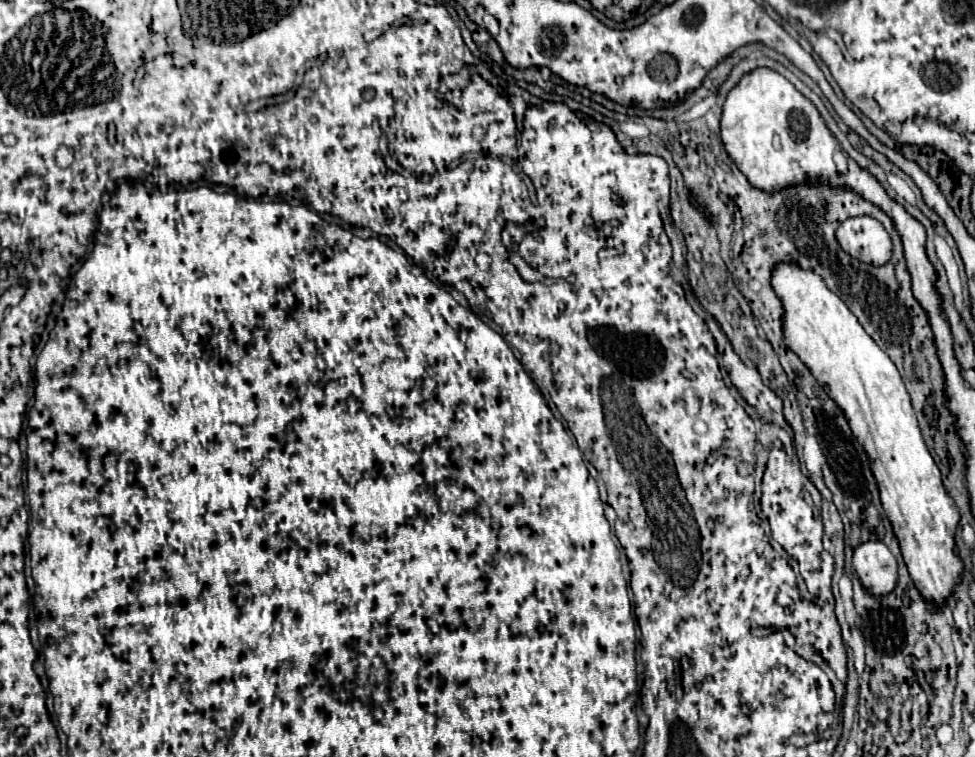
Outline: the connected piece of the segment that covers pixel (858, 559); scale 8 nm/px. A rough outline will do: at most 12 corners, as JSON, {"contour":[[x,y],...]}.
{"contour":[[880,540],[854,550],[852,566],[872,596],[894,592],[896,558]]}

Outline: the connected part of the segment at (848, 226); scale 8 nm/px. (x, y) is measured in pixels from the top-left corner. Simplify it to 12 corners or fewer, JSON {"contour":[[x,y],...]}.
{"contour":[[848,218],[836,238],[864,264],[892,258],[890,234],[876,218]]}

